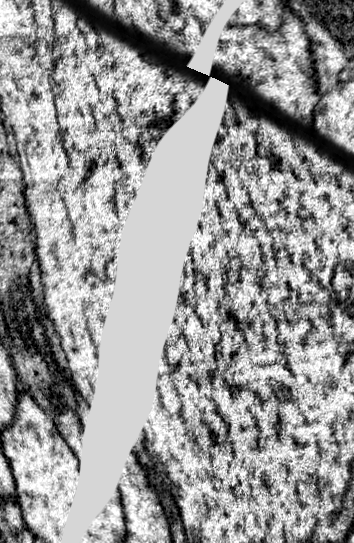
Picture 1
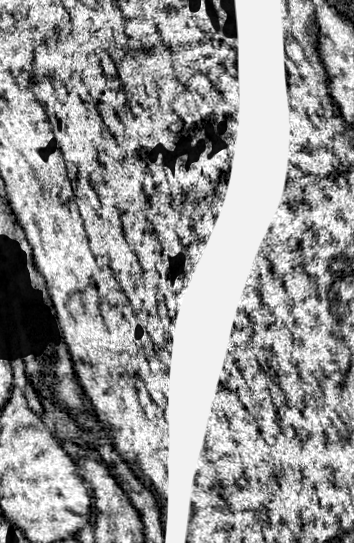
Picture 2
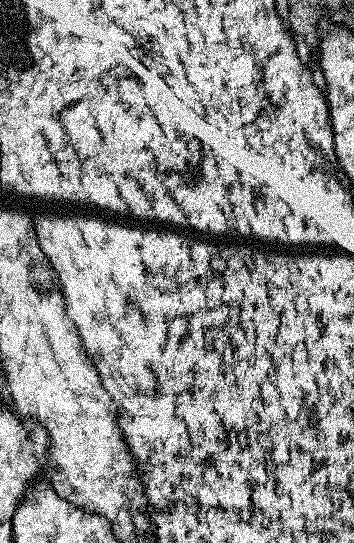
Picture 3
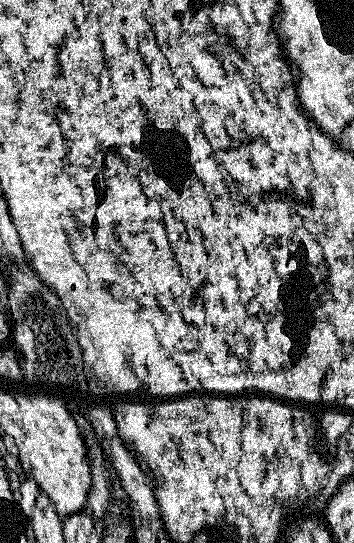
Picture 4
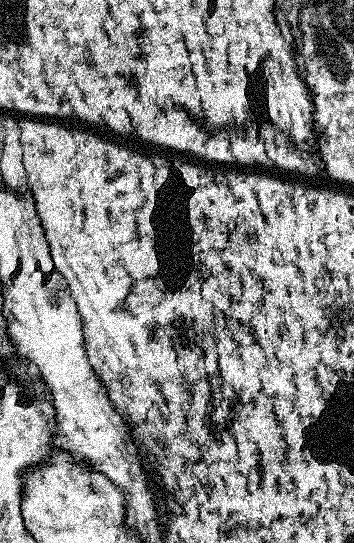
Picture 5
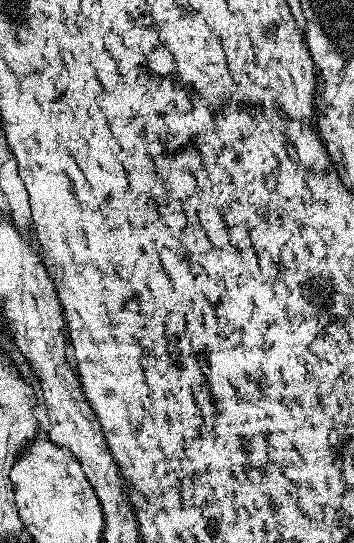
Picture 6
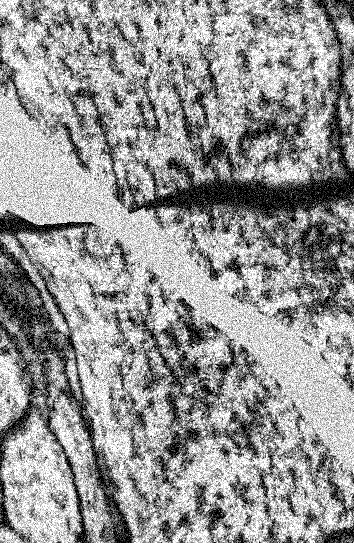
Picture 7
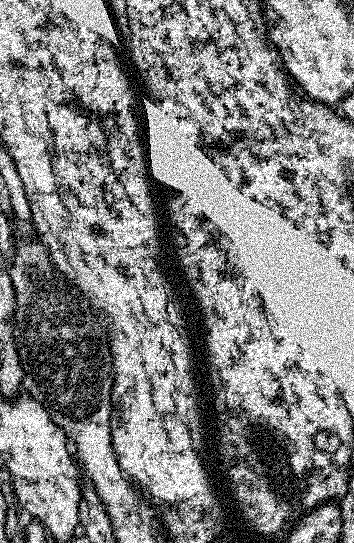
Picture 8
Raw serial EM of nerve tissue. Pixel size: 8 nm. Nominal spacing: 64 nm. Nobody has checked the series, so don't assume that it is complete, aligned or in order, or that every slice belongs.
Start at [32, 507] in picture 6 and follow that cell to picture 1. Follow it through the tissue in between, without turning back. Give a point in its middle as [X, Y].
[57, 497]

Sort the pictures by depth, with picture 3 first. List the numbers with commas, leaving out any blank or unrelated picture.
3, 5, 6, 7, 1, 2, 4, 8

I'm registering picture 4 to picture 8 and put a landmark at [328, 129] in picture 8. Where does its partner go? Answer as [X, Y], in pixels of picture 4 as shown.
[330, 152]

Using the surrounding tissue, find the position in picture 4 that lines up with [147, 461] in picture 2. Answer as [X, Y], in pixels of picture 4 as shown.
[143, 444]

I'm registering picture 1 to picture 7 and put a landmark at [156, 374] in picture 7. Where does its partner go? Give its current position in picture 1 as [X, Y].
[202, 377]

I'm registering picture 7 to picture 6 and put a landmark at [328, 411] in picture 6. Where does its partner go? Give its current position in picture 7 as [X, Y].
[345, 364]

